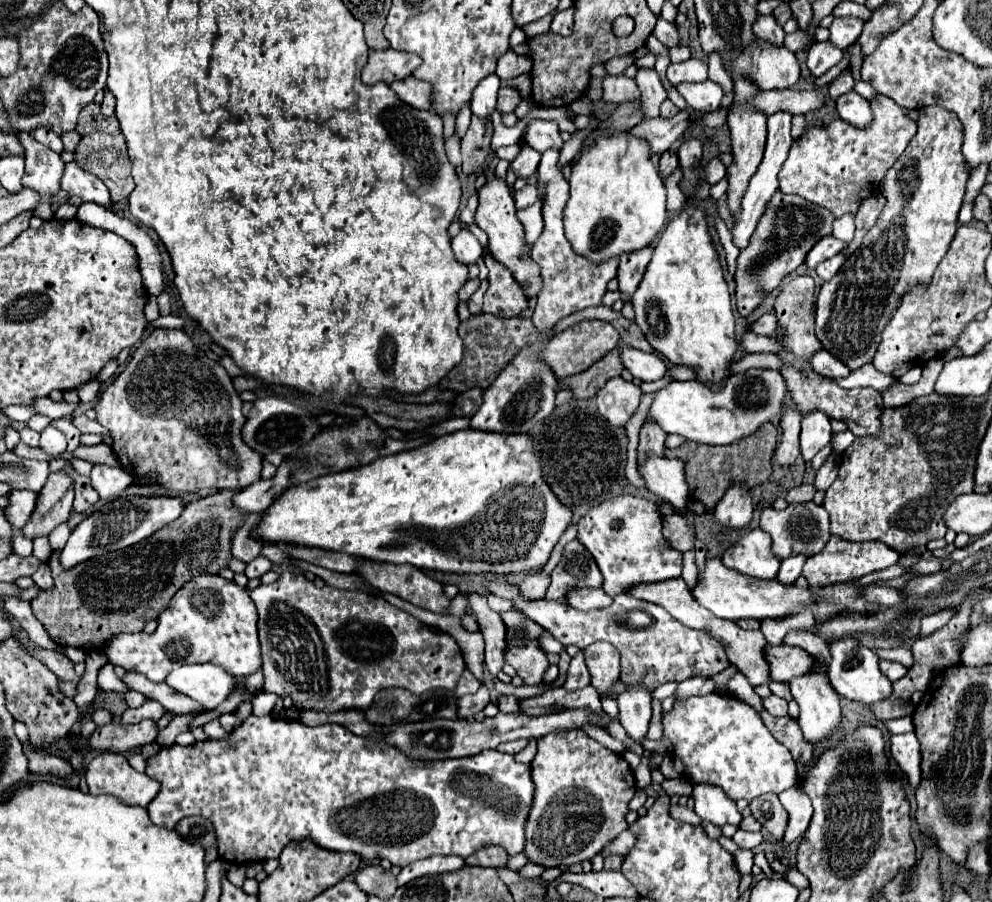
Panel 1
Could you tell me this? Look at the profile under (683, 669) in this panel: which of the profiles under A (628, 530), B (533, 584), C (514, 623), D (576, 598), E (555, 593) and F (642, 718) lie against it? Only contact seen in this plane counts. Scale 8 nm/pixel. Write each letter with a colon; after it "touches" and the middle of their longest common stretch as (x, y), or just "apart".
A: touches (621, 593)
B: touches (524, 598)
C: touches (532, 619)
D: touches (590, 610)
E: touches (555, 601)
F: touches (641, 684)

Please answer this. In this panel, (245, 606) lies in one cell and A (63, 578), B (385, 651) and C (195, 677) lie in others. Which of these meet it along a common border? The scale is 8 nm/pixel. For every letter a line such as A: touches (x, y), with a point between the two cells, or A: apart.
A: touches (181, 587)
B: touches (257, 627)
C: touches (203, 663)

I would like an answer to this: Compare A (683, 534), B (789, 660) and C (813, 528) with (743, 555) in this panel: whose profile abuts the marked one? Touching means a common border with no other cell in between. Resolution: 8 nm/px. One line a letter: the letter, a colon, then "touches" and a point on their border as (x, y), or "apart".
A: apart
B: apart
C: touches (771, 543)

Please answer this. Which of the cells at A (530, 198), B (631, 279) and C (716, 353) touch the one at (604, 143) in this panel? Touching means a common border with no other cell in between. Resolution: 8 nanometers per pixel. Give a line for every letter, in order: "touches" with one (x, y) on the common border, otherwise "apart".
A: apart
B: touches (635, 249)
C: touches (659, 231)

